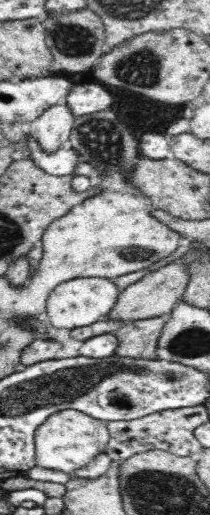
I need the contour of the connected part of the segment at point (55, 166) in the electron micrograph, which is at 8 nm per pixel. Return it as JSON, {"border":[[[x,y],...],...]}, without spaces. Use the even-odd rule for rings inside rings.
{"border":[[[29,136],[29,139],[29,149],[33,155],[34,164],[47,174],[53,176],[71,175],[75,170],[75,164],[81,161],[79,154],[68,145],[53,154],[46,154],[32,136]]]}

